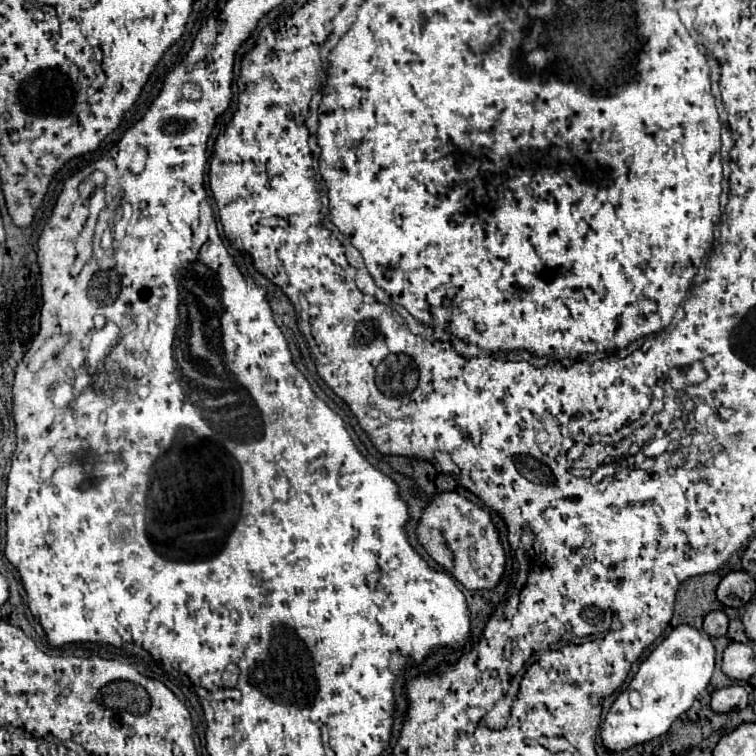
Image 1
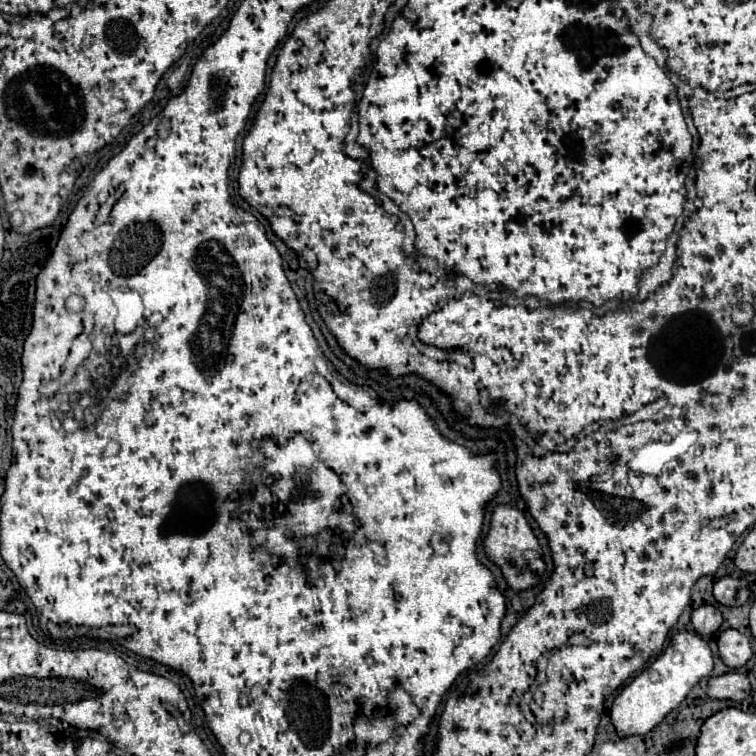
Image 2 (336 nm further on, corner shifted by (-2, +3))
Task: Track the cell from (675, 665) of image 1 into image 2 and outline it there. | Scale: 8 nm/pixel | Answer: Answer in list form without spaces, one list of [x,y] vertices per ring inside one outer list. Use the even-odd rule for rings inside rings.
[[[677,631],[667,649],[645,669],[641,671],[613,701],[611,707],[611,721],[617,735],[633,737],[633,735],[647,735],[653,731],[667,713],[677,709],[687,693],[703,679],[709,677],[713,671],[713,655],[707,641],[689,631]]]

